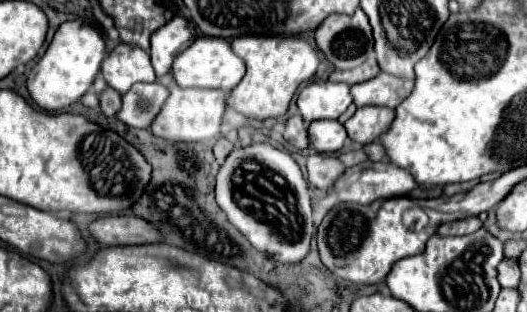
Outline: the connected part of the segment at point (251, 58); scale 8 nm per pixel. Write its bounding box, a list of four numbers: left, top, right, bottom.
[227,35,319,119]

